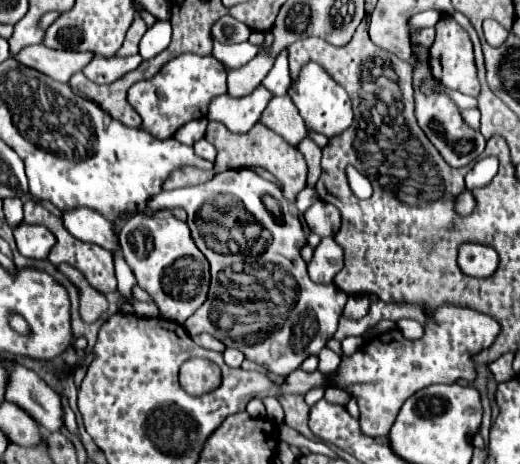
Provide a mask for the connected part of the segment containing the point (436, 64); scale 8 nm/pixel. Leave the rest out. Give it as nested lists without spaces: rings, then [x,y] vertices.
[[[445,16],[435,26],[436,38],[430,48],[430,67],[434,78],[451,90],[459,90],[461,94],[477,96],[479,94],[479,80],[477,80],[477,68],[473,58],[473,46],[469,40],[469,34],[451,18]]]

